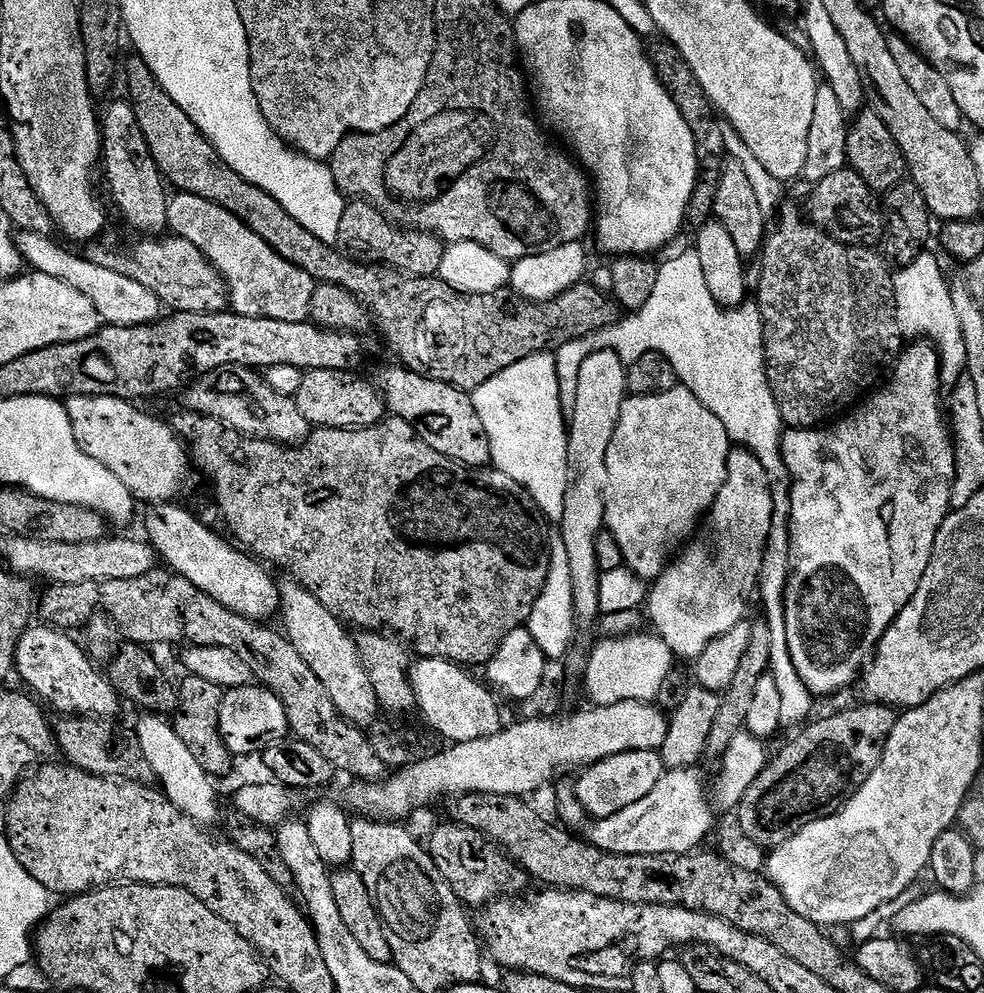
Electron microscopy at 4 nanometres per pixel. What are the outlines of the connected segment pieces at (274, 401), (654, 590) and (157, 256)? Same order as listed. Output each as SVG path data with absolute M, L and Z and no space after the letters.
M216 368L183 389L183 407L189 412L214 418L243 436L273 440L281 446L299 446L308 439L310 425L291 396L276 393L259 371L250 368Z
M733 447L727 459L726 482L695 536L685 545L667 570L651 585L647 595L646 614L655 633L671 647L675 657L695 660L705 652L710 641L721 637L745 621L750 598L759 587L762 558L773 524L773 494L767 472L756 455L747 448Z
M175 234L163 238L140 238L137 244L121 252L107 252L96 248L90 259L98 266L136 279L152 290L161 305L172 312L222 312L229 307L228 283L218 269L198 250L198 246Z

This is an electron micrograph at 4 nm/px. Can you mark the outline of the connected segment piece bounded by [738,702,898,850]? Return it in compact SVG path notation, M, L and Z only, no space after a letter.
M860 702L857 708L836 712L825 720L813 719L807 726L801 727L797 731L801 732L777 756L775 753L769 759L754 786L750 786L750 790L746 790L746 794L740 799L738 813L746 836L752 838L762 849L771 850L794 838L794 834L810 826L810 822L818 822L840 811L844 803L864 785L866 778L874 774L878 762L882 762L884 747L890 733L894 731L897 719L897 709L886 704Z

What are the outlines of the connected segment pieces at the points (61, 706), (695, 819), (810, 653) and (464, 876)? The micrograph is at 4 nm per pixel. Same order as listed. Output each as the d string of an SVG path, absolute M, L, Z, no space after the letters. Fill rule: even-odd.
M51 626L29 627L16 647L15 671L33 688L41 701L49 700L68 718L112 718L122 699L109 677L99 672L97 665L83 647L71 640L69 633Z
M678 768L665 771L664 777L646 794L646 798L634 802L634 806L626 806L626 810L618 810L618 814L601 816L586 835L587 843L603 852L616 855L634 856L687 856L699 849L704 839L714 832L714 816L712 804L708 801L708 792L704 789L704 780L696 768Z
M912 342L901 352L900 359L896 361L894 371L887 383L879 390L873 391L863 403L853 407L843 418L827 426L797 428L783 433L780 449L788 471L792 503L792 509L788 515L792 572L788 576L788 589L784 595L786 642L790 650L790 658L794 658L794 670L798 670L798 678L806 682L813 697L828 696L831 692L840 692L843 688L850 687L855 680L857 683L858 677L871 661L876 645L880 643L886 630L894 622L894 618L898 618L898 614L908 605L910 598L914 598L918 590L918 582L922 582L922 574L926 574L926 566L932 560L936 535L952 508L952 483L956 477L956 446L952 439L949 421L946 419L945 409L944 412L940 409L940 398L942 398L940 356L931 343Z
M455 822L447 823L438 825L433 830L432 837L426 840L434 866L438 866L450 890L454 890L461 904L469 909L480 910L493 901L499 901L518 873L517 865L503 848L486 839L478 830L470 830Z

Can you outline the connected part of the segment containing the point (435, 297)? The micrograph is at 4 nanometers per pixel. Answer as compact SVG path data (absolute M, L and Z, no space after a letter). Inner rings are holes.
M205 133L197 136L175 136L172 140L172 173L166 178L177 193L194 194L222 206L222 210L234 214L248 229L258 234L267 245L294 266L306 271L317 283L342 286L354 294L368 309L373 325L377 326L387 346L396 354L403 367L424 378L434 378L456 389L471 392L489 381L494 374L508 369L522 358L530 358L539 352L555 353L556 350L574 339L585 338L621 320L622 309L609 293L598 290L590 282L581 282L558 294L552 300L523 300L510 288L500 289L490 294L462 294L454 290L439 276L407 276L387 264L367 262L341 252L335 245L315 238L297 219L286 213L276 198L254 186L238 175L214 150L211 139Z

